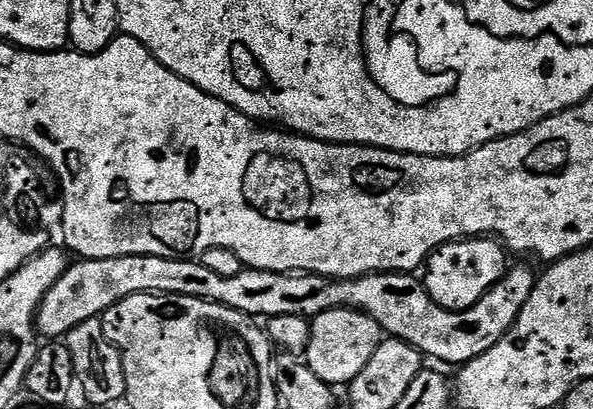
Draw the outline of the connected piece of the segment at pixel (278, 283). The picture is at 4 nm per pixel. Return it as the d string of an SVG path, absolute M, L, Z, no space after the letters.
M122 256L121 258L85 258L76 260L69 265L68 270L46 292L42 300L40 310L36 314L36 329L45 339L60 340L78 324L82 324L91 318L103 316L111 306L126 300L135 294L173 294L174 296L190 296L191 298L204 298L208 302L217 302L223 306L234 308L238 312L249 316L264 314L265 319L274 316L294 316L300 314L306 319L313 319L317 314L327 310L360 310L380 325L381 331L387 337L397 338L414 349L419 350L421 355L437 358L440 362L449 362L453 368L459 368L464 363L482 356L482 352L490 352L506 332L518 320L522 308L526 308L526 300L536 287L537 271L532 271L528 266L513 265L498 284L494 284L469 310L447 310L442 308L428 295L424 283L415 273L405 272L402 274L369 274L367 278L355 280L333 280L321 278L319 274L275 274L269 270L241 269L238 276L226 278L210 272L199 260L190 258L163 258L162 256Z

